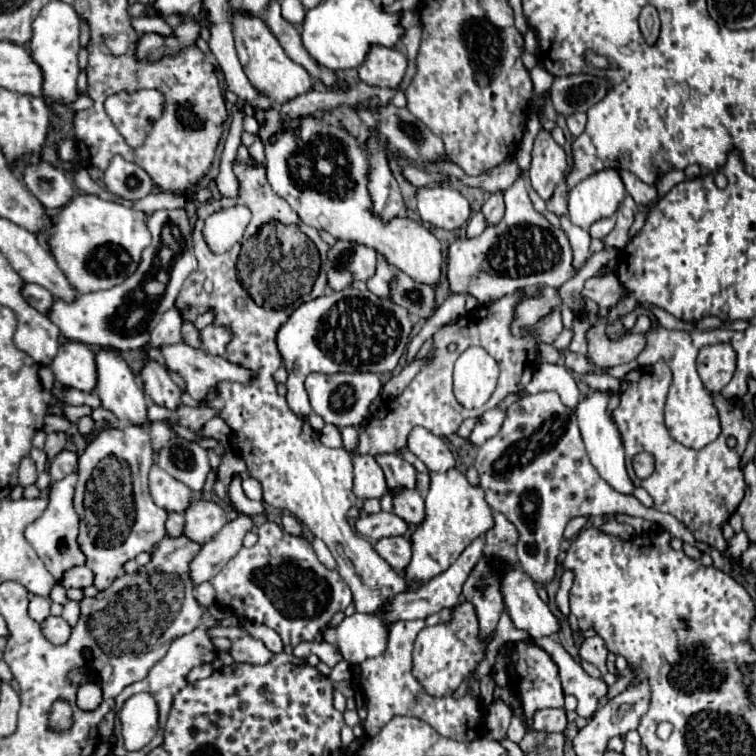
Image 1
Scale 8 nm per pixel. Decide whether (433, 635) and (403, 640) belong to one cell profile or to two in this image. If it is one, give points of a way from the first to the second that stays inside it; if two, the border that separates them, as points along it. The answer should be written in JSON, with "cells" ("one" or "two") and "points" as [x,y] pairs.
{"cells":"two","points":[[453,609],[453,618],[450,622],[424,628],[414,642],[413,673],[418,682],[422,684],[423,689],[428,692]]}

